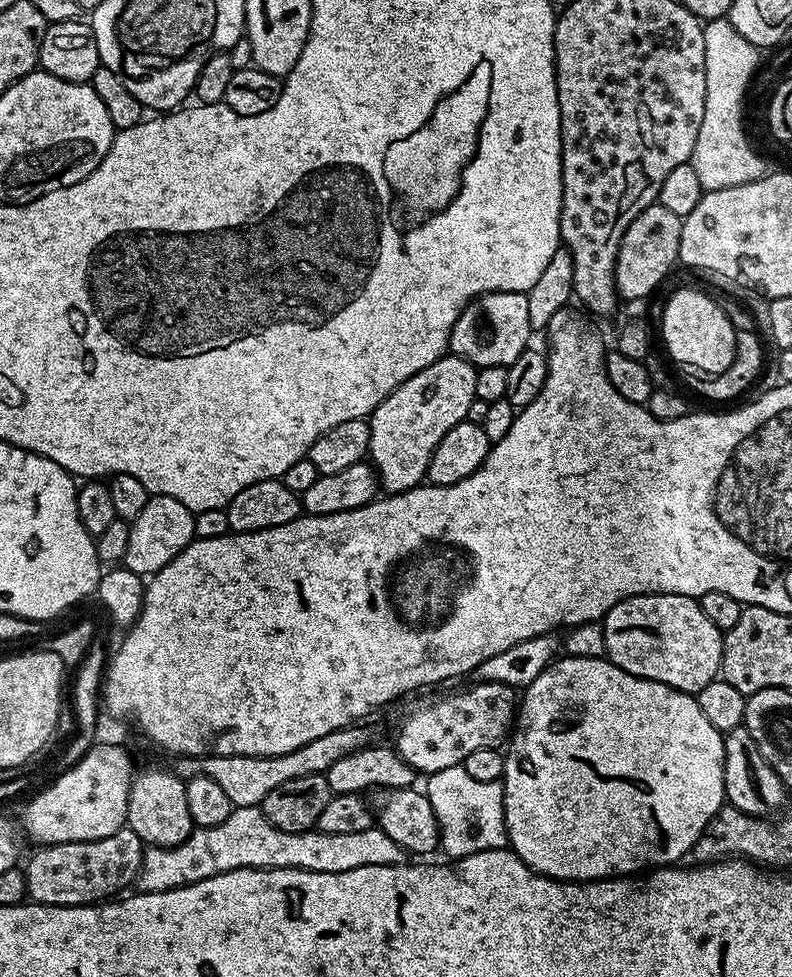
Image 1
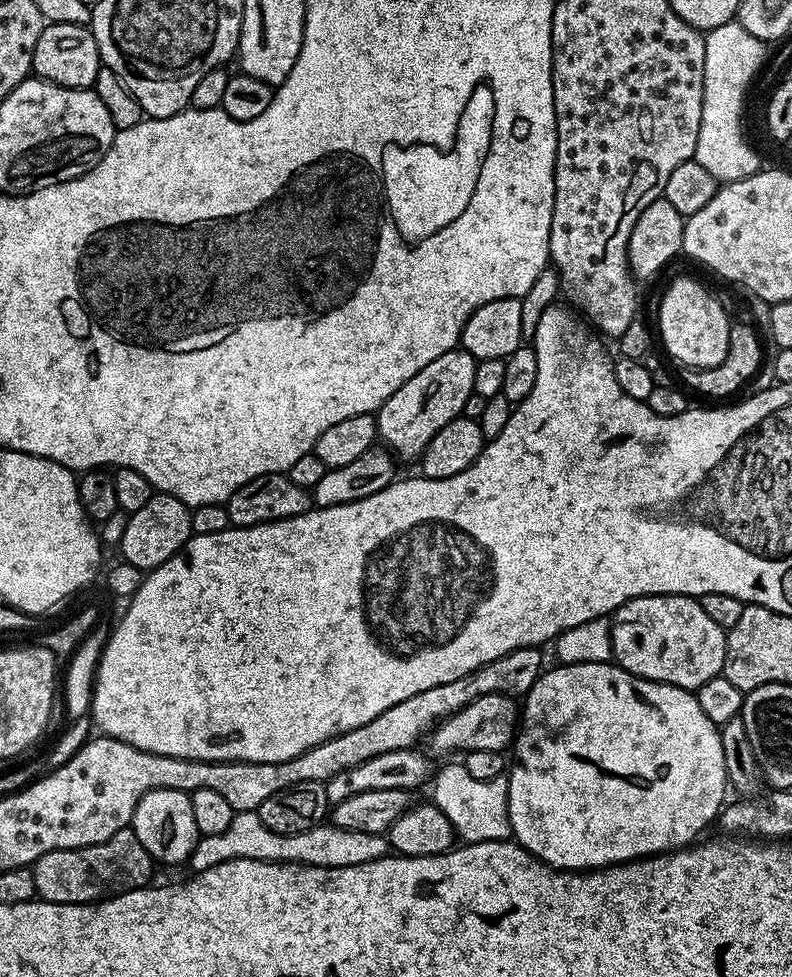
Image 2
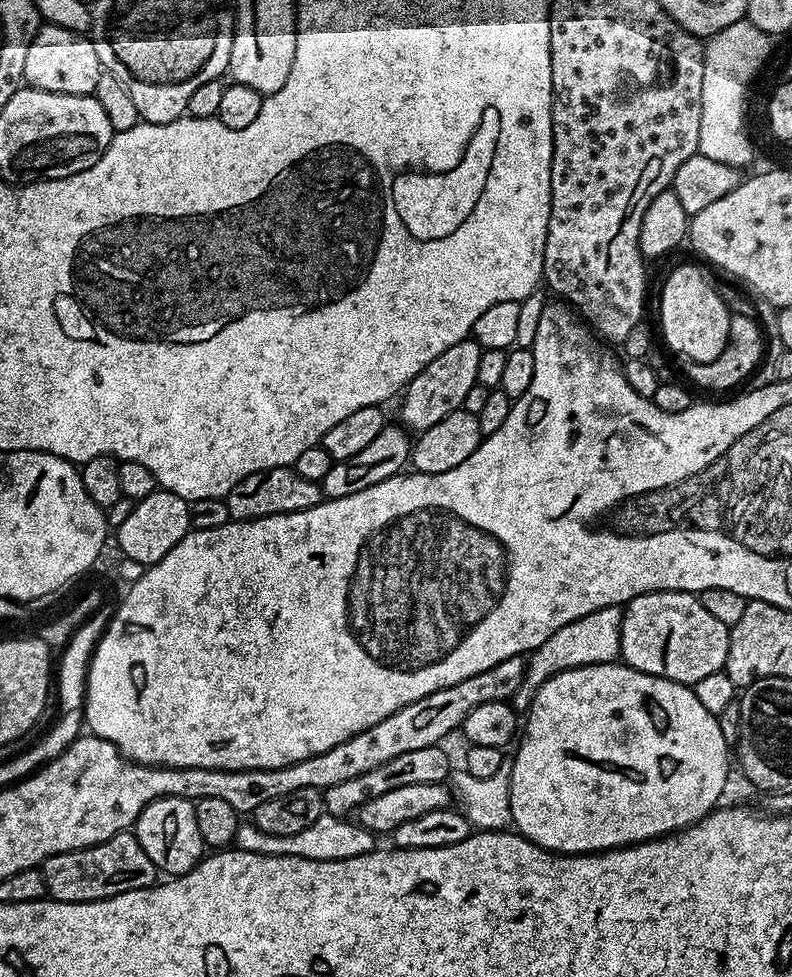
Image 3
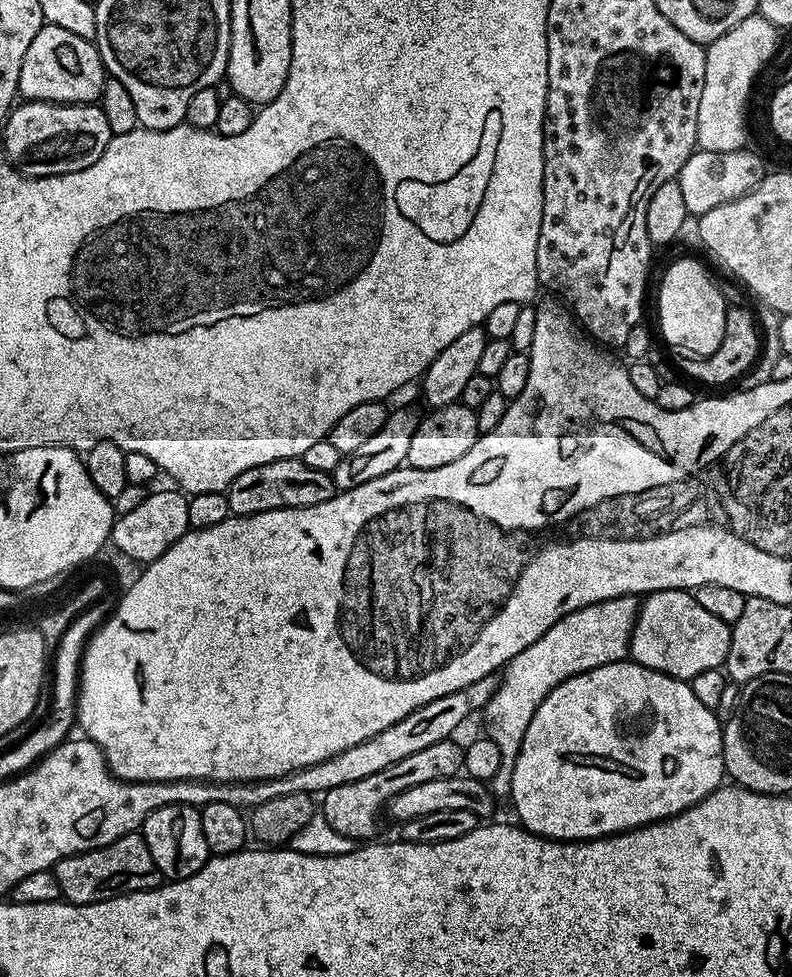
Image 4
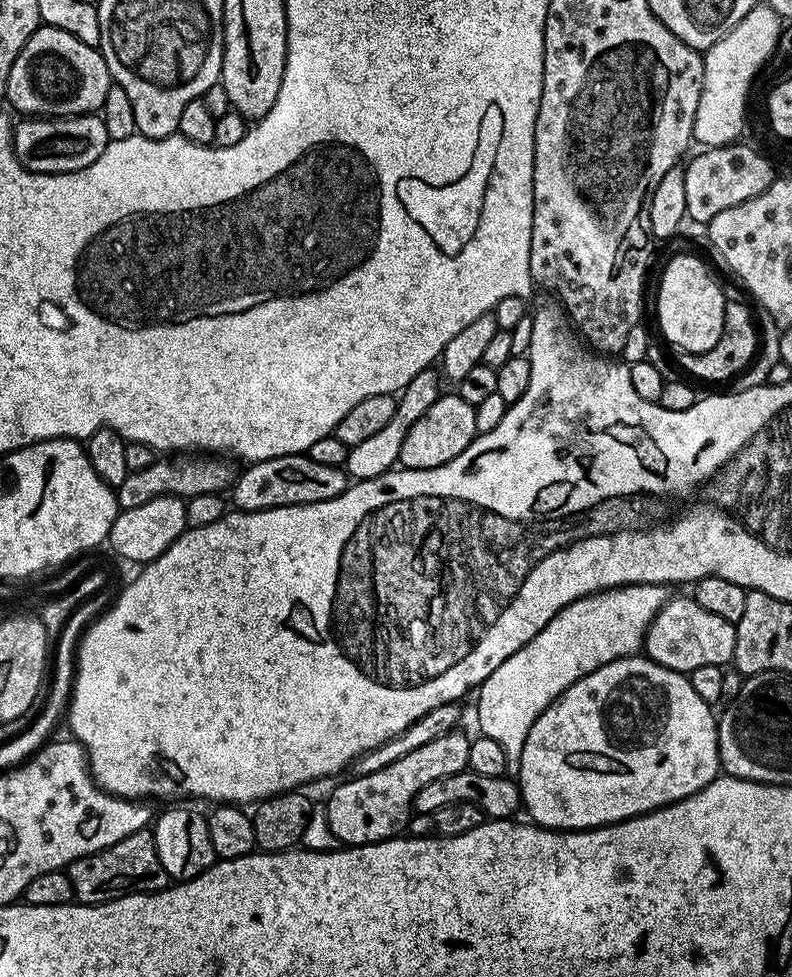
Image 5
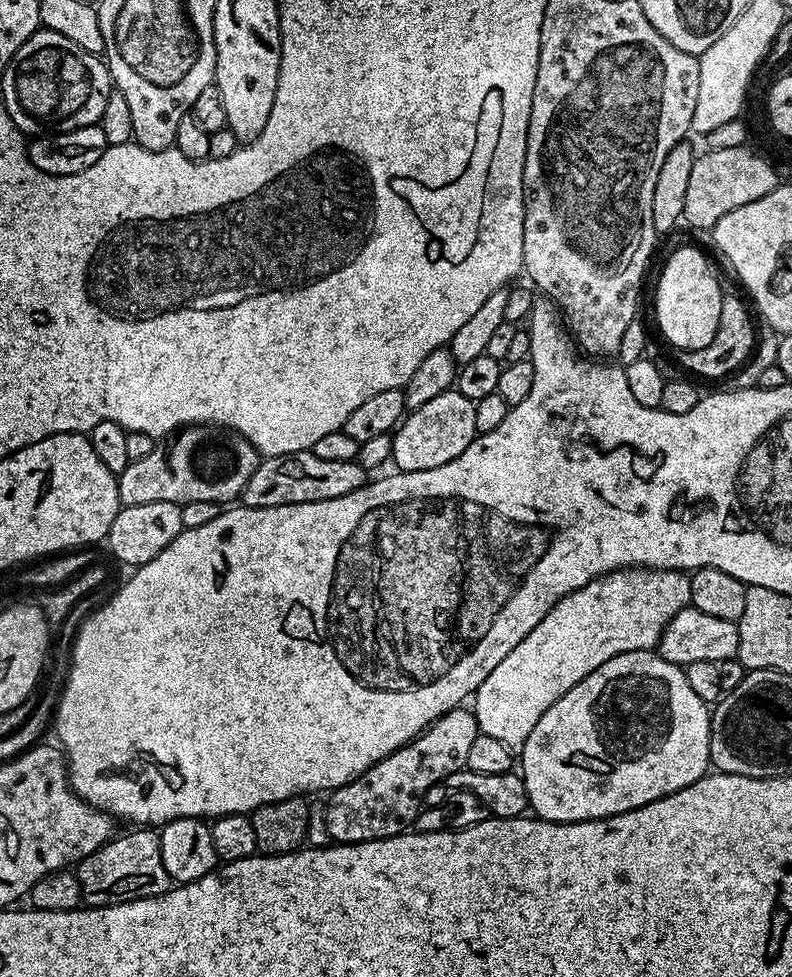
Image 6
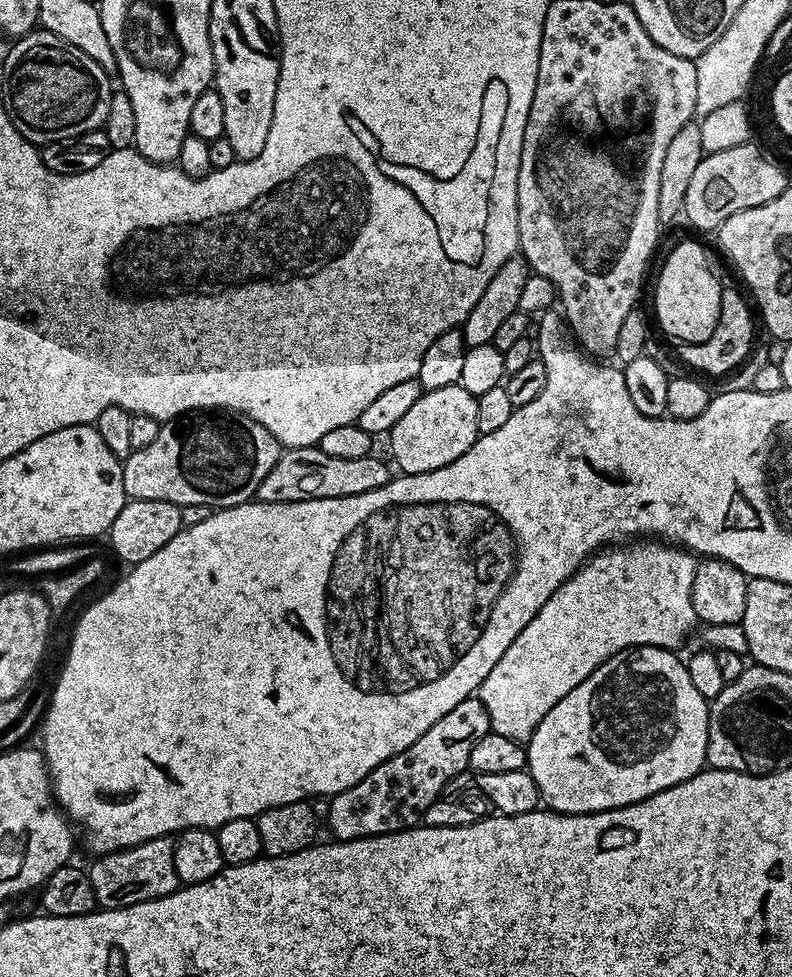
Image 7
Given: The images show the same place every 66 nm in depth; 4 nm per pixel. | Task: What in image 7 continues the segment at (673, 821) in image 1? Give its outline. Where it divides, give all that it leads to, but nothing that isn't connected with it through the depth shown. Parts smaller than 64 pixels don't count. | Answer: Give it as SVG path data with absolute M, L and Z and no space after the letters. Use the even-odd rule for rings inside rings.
M639 644L636 648L627 648L618 654L614 654L602 666L598 666L590 673L585 680L562 702L558 702L538 722L538 726L532 732L532 737L526 742L526 751L528 753L528 763L526 770L538 782L540 799L553 812L565 812L566 814L582 814L583 812L601 812L611 808L621 808L642 802L670 786L678 786L678 782L686 782L686 778L694 778L694 774L704 771L706 767L706 738L708 737L708 705L709 701L698 694L697 688L690 682L688 665L683 659L676 657L675 651L650 646L649 644Z

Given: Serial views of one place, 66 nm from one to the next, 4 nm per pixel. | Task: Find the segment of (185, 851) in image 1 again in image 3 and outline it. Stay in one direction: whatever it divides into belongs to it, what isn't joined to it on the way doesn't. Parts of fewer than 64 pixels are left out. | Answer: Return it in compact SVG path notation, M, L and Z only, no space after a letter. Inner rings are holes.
M322 815L314 826L293 836L271 836L258 830L251 822L241 823L234 841L235 847L243 852L257 852L263 856L305 856L311 860L345 860L358 854L366 854L377 847L377 833L366 830L361 824L348 818Z

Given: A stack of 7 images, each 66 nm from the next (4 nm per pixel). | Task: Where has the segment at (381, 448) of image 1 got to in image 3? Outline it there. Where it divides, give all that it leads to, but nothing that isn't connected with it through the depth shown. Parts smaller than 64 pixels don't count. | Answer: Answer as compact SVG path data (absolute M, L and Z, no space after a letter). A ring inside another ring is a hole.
M471 338L450 346L450 350L442 350L442 354L438 354L438 358L434 358L434 362L430 362L430 366L419 372L404 389L399 401L399 423L405 429L419 434L434 426L434 422L442 422L446 414L463 409L466 394L470 394L476 384L481 351L480 345Z

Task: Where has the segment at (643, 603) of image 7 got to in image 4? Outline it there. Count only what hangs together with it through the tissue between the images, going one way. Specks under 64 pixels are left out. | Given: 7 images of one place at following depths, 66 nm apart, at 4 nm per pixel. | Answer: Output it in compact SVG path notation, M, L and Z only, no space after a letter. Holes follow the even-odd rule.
M619 596L613 600L603 600L601 604L591 604L561 616L538 642L526 646L503 669L502 679L497 683L496 692L482 710L490 723L496 727L494 739L498 750L502 750L502 763L498 774L490 782L493 795L502 800L512 793L514 762L522 746L526 726L534 718L534 710L562 682L574 678L591 668L603 664L613 664L629 655L632 631L638 615L638 600L635 596Z

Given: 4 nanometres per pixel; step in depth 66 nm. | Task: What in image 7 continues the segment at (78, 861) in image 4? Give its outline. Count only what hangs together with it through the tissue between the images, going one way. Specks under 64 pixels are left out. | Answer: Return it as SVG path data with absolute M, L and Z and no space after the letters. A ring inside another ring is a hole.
M163 836L133 848L97 855L93 859L96 861L86 868L90 886L94 886L97 905L101 909L129 908L138 902L150 902L175 892L181 887L178 870L174 870L175 849L173 837Z

